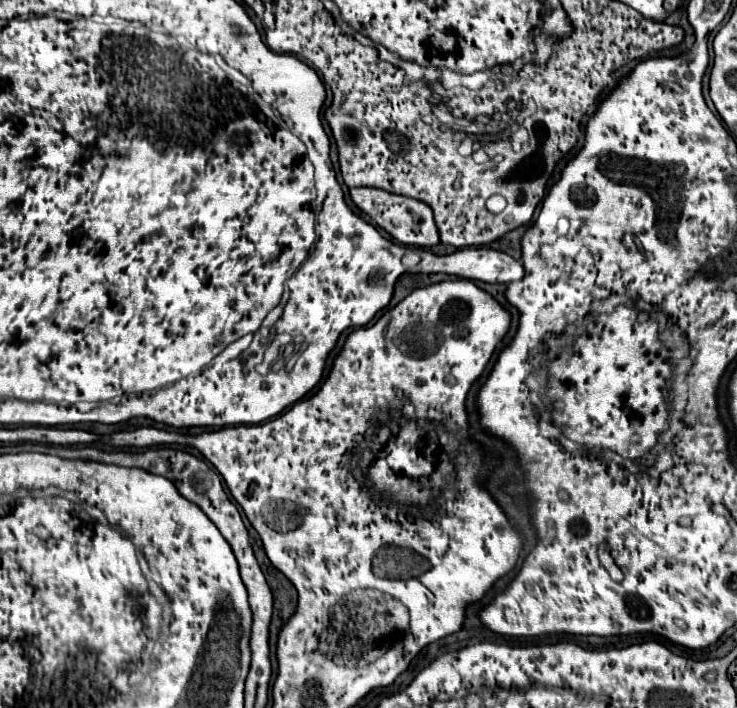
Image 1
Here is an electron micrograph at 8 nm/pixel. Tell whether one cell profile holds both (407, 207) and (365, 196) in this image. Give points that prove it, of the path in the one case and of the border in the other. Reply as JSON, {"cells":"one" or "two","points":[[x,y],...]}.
{"cells":"one","points":[[406,202]]}

